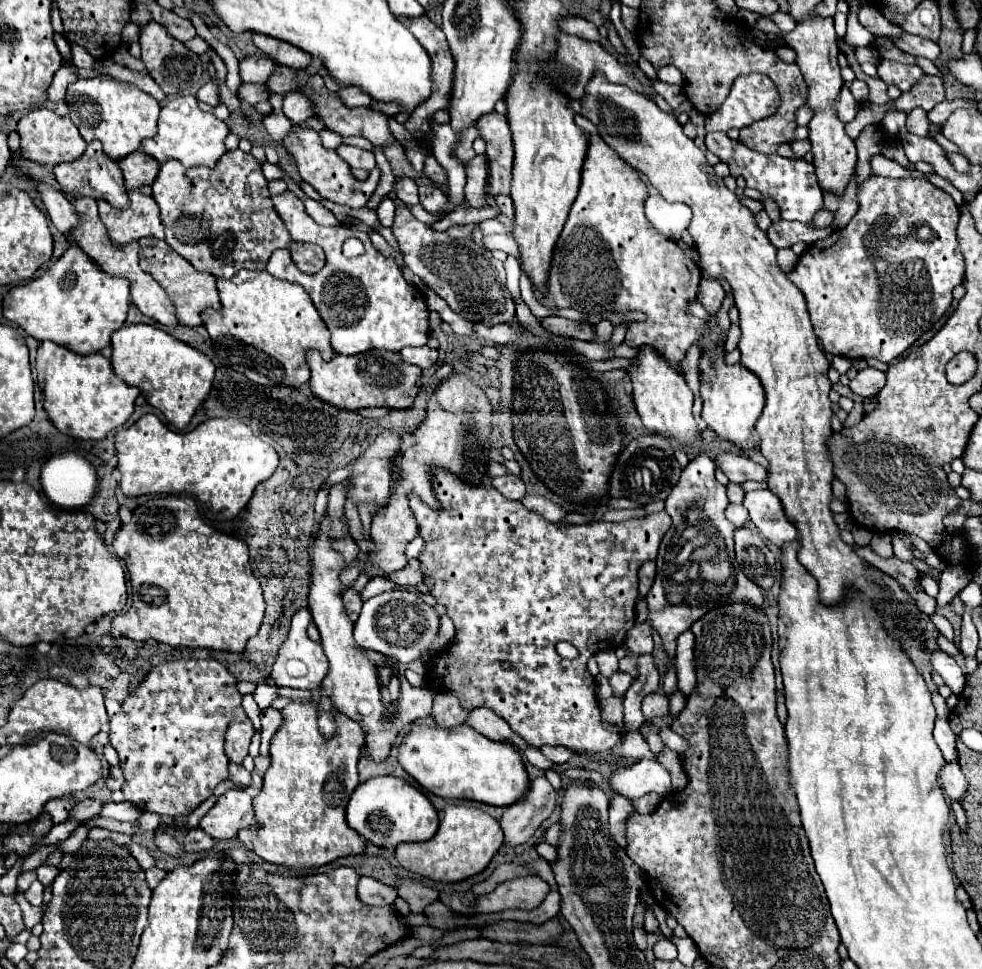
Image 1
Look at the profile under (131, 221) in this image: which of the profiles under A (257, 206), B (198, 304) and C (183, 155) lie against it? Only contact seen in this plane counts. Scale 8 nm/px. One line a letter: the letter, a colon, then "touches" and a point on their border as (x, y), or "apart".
A: touches (158, 208)
B: touches (150, 236)
C: apart

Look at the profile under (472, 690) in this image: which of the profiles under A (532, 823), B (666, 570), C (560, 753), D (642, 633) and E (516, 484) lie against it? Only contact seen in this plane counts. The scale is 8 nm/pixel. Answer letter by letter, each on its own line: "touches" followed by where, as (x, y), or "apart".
A: apart
B: touches (666, 532)
C: touches (558, 745)
D: touches (627, 632)
E: touches (504, 496)

